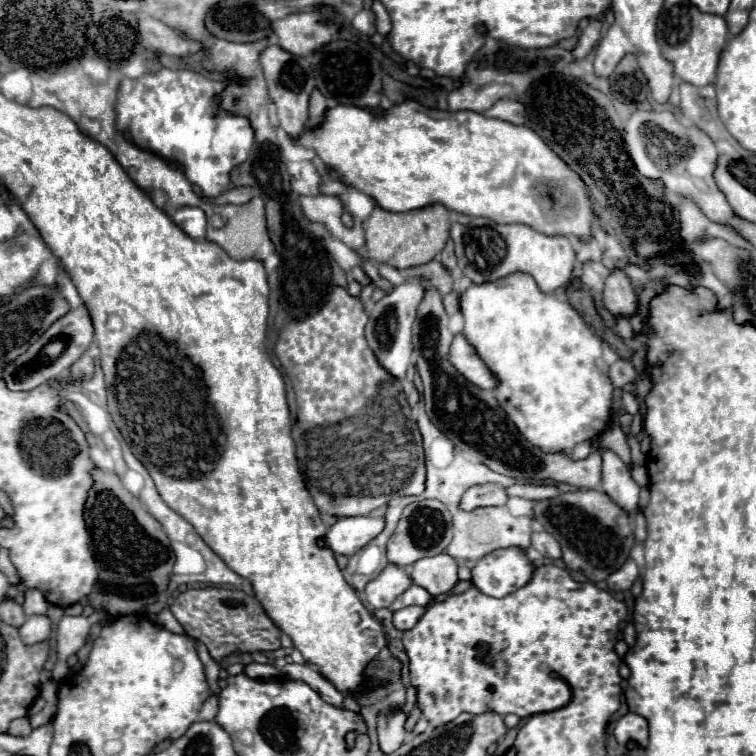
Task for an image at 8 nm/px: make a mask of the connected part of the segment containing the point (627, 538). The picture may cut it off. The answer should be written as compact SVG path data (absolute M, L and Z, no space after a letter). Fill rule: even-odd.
M577 490L577 492L559 494L557 498L551 498L551 500L541 500L535 504L535 520L547 532L555 532L555 538L559 540L561 550L563 550L565 566L569 570L583 570L591 582L601 582L611 572L619 570L629 558L631 548L635 546L633 520L629 512L625 512L619 504L615 504L603 490Z

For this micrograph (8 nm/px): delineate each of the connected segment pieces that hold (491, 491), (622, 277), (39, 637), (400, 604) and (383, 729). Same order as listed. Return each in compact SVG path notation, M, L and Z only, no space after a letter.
M497 484L473 486L465 492L461 500L461 508L465 510L473 510L481 506L503 506L503 504L507 504L507 492Z
M611 266L611 274L605 280L603 300L605 300L607 310L611 314L615 314L615 316L629 318L631 314L635 314L637 294L635 294L627 274L621 268L617 268L617 266Z
M29 616L25 624L19 628L21 640L25 644L39 644L45 642L51 634L51 622L47 616Z
M413 584L409 590L405 590L405 592L389 606L389 610L391 610L391 612L397 612L397 610L401 610L401 608L405 608L405 606L411 606L411 604L425 606L429 600L431 600L431 596L429 596L421 586L415 586L415 584Z
M383 710L379 714L377 720L377 738L379 738L379 750L383 754L395 752L403 742L405 742L405 718L407 714L403 712L391 712L391 710Z

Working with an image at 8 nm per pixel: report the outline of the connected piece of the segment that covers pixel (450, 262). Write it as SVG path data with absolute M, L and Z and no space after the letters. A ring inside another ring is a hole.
M451 240L445 244L445 250L441 252L441 264L443 264L447 270L453 270L453 268L457 268L455 254L453 254L453 242L451 242Z

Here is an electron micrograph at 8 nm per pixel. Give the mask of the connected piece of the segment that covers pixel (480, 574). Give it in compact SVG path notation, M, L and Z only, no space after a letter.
M503 548L483 556L473 566L471 584L487 596L503 598L525 586L533 568L533 562L519 548Z

